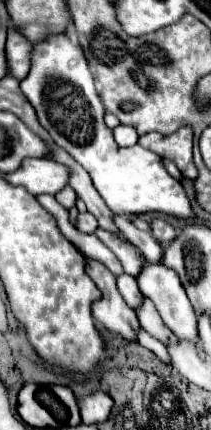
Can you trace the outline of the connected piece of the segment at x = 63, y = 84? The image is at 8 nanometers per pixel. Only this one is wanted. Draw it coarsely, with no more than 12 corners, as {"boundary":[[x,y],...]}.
{"boundary":[[35,43],[21,91],[115,215],[193,217],[159,155],[123,149],[81,49]]}

